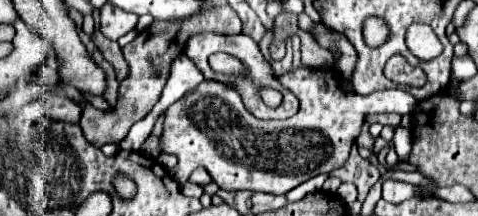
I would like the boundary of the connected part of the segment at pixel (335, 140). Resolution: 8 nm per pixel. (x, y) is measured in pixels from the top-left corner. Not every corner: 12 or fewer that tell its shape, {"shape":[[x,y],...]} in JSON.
{"shape":[[299,67],[283,121],[203,81],[165,111],[161,153],[183,185],[285,195],[341,167],[367,113],[407,115],[403,89],[343,93]]}

